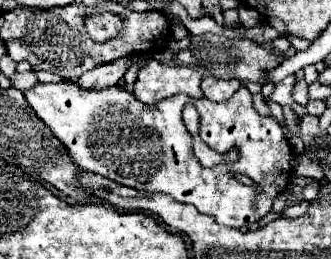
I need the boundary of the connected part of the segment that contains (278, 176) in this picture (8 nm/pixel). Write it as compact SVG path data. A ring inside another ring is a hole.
M38 82L32 90L24 92L24 98L52 134L60 138L78 168L102 174L134 190L166 192L174 200L194 204L202 214L214 216L222 226L242 228L258 222L270 212L274 198L292 178L292 148L284 138L282 126L276 118L260 116L254 110L252 94L244 86L226 102L212 102L208 98L192 100L200 112L202 140L218 154L238 150L236 162L222 162L214 168L204 168L192 156L192 136L182 120L182 108L190 102L186 94L166 98L156 106L144 106L122 86L80 90L76 82ZM228 172L240 172L256 186L246 186L230 178Z

